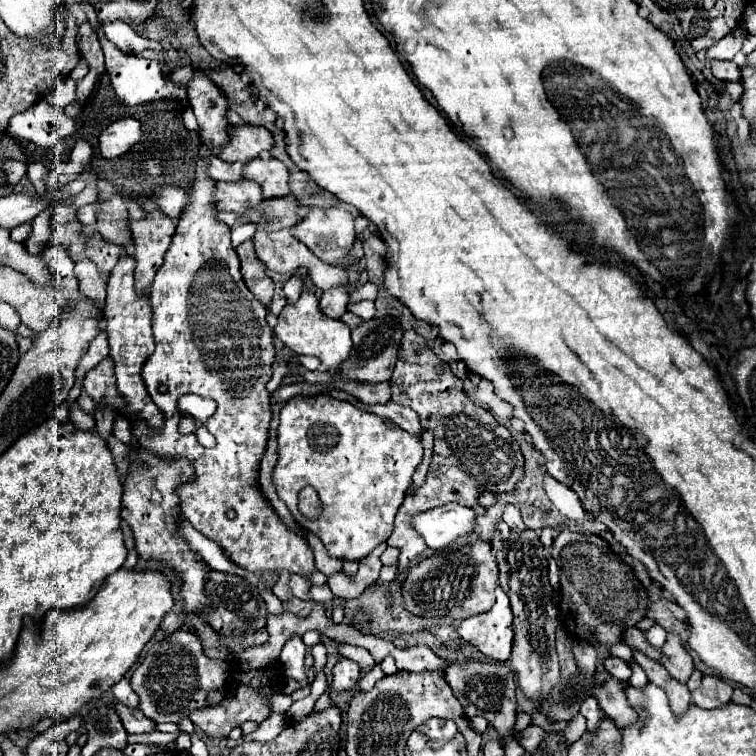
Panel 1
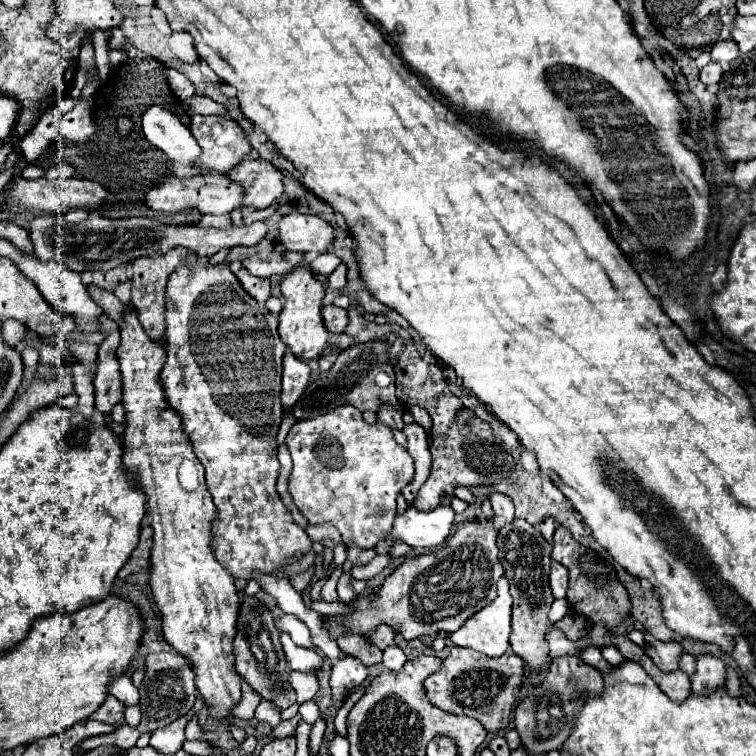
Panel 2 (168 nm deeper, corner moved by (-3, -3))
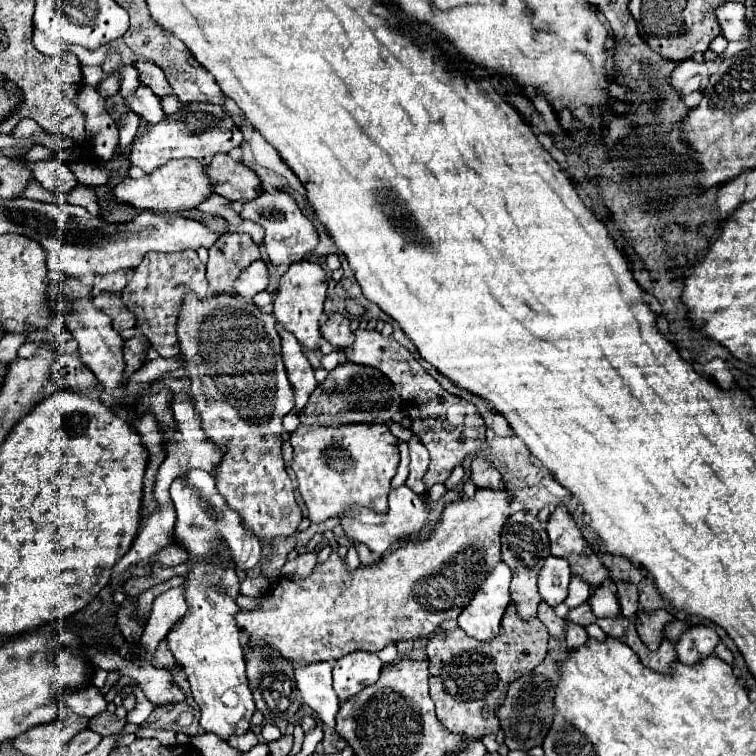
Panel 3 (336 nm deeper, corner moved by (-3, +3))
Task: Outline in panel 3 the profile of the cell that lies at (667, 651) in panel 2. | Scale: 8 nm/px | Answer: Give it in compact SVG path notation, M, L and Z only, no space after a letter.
M656 610L654 614L646 614L646 612L638 612L636 618L636 630L642 638L642 642L648 646L648 650L658 650L660 642L666 638L664 628L666 624L670 624L674 620L674 616L666 610Z

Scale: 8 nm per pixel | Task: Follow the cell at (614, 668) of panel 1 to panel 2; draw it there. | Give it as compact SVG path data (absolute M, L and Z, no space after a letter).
M588 644L588 646L584 646L584 648L580 650L580 660L586 662L586 664L590 664L592 668L596 668L596 670L600 670L600 672L612 670L612 666L602 658L600 648L598 648L598 646L592 646L592 644Z

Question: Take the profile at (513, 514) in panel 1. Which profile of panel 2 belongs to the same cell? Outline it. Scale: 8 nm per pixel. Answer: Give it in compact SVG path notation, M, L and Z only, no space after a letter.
M492 492L490 494L490 502L492 502L492 508L494 508L494 514L506 522L510 522L514 518L514 504L512 500L506 496L506 494L500 494L500 492Z

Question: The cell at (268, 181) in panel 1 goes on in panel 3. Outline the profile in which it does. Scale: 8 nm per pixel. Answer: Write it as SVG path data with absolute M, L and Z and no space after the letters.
M216 154L206 172L214 184L212 192L224 196L228 202L250 202L262 194L262 182L258 174L228 154Z

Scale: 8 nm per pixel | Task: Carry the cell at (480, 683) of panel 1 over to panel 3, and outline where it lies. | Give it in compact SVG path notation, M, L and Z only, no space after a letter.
M514 604L508 606L502 618L500 634L490 642L478 642L460 628L452 634L436 634L428 642L426 654L430 662L430 698L436 704L438 720L450 732L462 732L468 738L496 734L500 728L496 710L502 706L508 686L526 672L532 672L544 660L548 638L546 626L538 618L522 620Z

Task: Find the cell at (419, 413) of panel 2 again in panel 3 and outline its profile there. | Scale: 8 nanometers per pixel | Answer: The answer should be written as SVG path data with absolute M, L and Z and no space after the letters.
M354 362L338 364L334 370L328 372L324 384L318 384L310 394L308 404L300 410L302 424L348 424L348 422L376 422L386 424L390 418L402 410L402 398L396 394L392 382L380 370L372 366L360 366Z

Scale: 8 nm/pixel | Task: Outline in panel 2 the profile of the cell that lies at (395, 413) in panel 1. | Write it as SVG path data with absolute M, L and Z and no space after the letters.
M408 424L404 428L404 434L408 438L408 452L410 456L414 458L414 466L416 466L416 472L414 472L414 478L412 482L402 490L404 498L408 504L414 502L420 486L426 482L428 478L428 472L430 472L430 452L428 452L428 436L426 436L426 430L420 426L420 424Z

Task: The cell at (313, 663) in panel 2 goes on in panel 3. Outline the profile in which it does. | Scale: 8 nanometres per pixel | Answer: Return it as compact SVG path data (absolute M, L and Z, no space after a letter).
M328 662L296 666L294 676L304 704L308 704L320 716L324 726L334 732L340 700L332 688L332 666Z

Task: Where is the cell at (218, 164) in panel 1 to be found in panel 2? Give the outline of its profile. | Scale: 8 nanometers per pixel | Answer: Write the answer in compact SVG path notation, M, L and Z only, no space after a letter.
M152 106L142 114L142 132L150 144L160 148L170 160L170 172L174 176L192 176L192 172L200 172L194 166L198 158L198 144L188 128L162 106Z

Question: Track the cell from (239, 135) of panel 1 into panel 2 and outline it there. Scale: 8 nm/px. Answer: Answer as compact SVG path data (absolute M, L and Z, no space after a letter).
M194 114L190 118L190 132L202 150L196 160L200 168L226 174L252 150L242 128L228 116Z

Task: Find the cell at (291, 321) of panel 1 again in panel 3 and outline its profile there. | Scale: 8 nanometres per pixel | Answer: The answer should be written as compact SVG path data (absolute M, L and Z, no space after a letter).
M300 260L288 268L288 272L280 278L280 288L276 292L274 300L274 316L276 320L296 336L296 340L310 350L318 348L320 340L320 316L324 312L324 300L326 300L328 280L326 272L308 260Z

